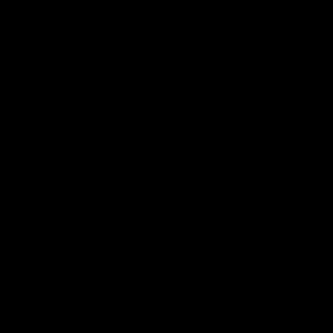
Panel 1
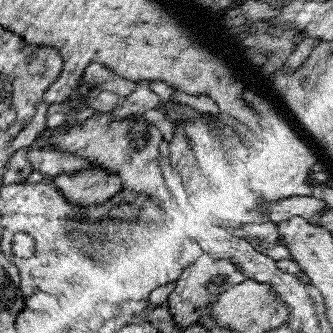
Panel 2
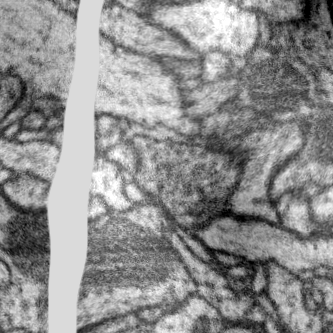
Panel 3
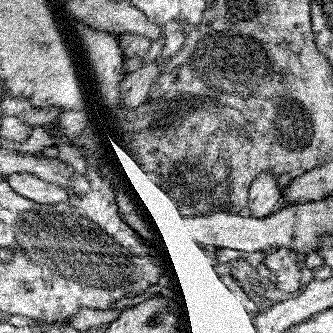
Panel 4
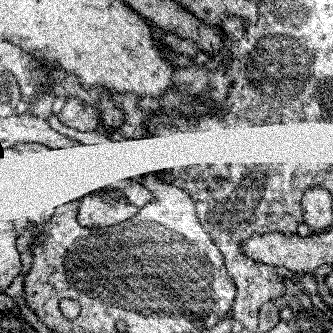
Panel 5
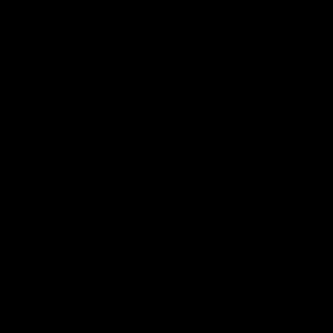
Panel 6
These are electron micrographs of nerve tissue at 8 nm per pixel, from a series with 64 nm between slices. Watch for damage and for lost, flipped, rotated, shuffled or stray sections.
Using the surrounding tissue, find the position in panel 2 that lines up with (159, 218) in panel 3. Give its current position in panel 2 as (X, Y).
(173, 200)

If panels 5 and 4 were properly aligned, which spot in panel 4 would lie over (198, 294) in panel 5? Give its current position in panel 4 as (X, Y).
(129, 271)

